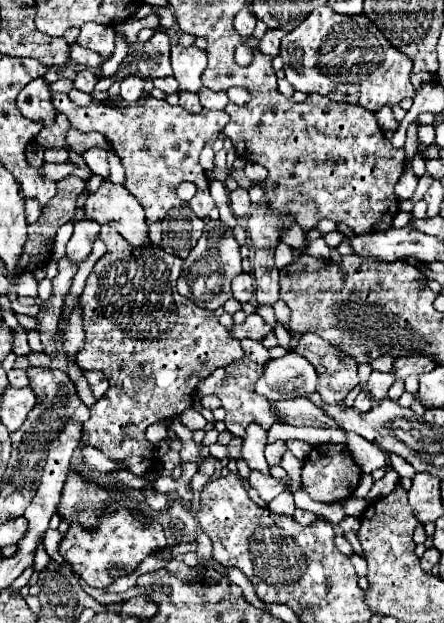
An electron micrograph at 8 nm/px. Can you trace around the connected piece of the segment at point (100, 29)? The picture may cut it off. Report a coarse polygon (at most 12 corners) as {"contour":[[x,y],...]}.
{"contour":[[85,24],[75,42],[109,58],[113,28]]}

